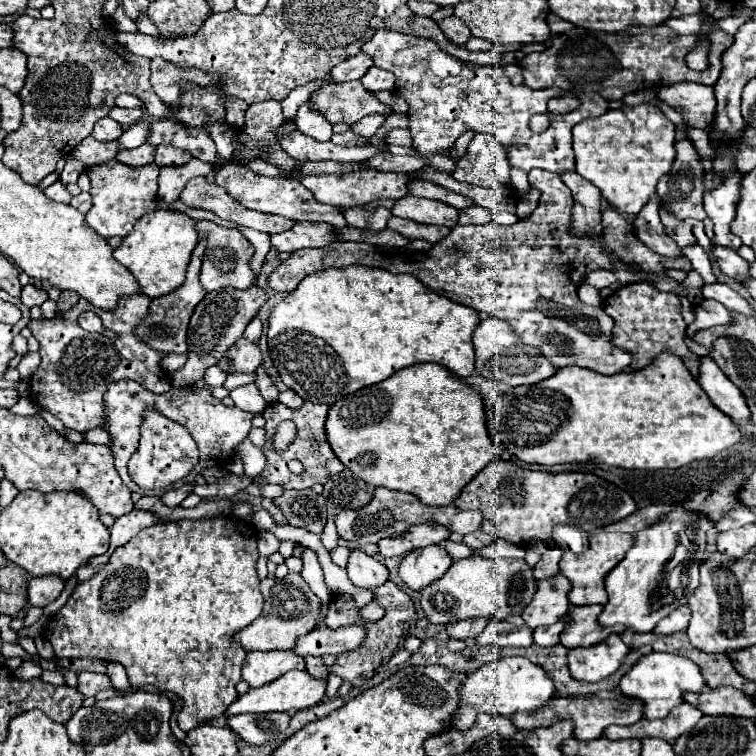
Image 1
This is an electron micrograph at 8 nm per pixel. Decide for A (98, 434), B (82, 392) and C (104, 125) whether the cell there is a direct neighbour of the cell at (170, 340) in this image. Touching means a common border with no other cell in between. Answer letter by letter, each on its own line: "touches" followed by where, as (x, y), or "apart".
A: apart
B: touches (144, 339)
C: apart

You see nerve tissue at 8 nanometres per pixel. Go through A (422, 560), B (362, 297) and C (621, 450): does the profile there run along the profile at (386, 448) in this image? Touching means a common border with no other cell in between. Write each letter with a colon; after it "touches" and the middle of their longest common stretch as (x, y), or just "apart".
A: apart
B: touches (396, 372)
C: touches (489, 430)

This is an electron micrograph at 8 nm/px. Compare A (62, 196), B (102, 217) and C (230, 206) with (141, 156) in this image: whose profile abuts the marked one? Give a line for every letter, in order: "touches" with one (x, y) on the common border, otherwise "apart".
A: apart
B: touches (131, 165)
C: apart

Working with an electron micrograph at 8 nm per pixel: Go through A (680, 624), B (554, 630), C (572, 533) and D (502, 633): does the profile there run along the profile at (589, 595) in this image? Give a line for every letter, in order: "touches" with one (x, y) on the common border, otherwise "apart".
A: apart
B: apart
C: touches (580, 552)
D: apart

